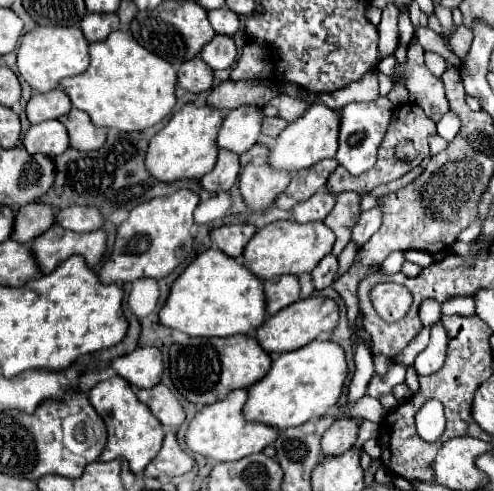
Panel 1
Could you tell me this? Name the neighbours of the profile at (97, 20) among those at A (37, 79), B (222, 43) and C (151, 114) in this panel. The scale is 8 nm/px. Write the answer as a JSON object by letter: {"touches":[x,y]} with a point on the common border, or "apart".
{"A":{"touches":[84,35]},"B":"apart","C":{"touches":[106,37]}}

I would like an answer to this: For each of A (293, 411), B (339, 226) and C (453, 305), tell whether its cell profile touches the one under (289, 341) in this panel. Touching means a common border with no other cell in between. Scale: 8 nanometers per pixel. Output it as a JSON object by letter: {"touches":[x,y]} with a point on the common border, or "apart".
{"A":{"touches":[295,348]},"B":"apart","C":"apart"}

